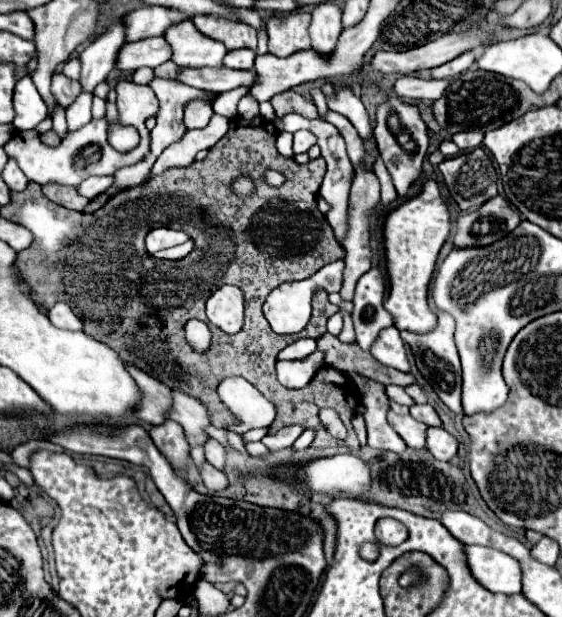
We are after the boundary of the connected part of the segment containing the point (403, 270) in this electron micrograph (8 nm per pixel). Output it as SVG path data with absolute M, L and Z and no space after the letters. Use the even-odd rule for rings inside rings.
M425 181L423 191L405 201L401 207L387 215L385 223L385 249L387 249L387 271L389 271L389 297L385 309L395 317L397 329L409 329L415 333L433 331L437 315L427 305L427 287L435 269L435 261L441 245L451 231L451 219L445 201L441 199L435 181Z

